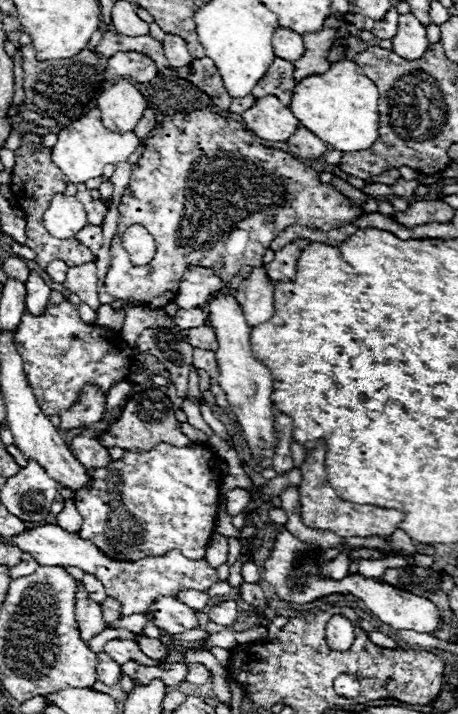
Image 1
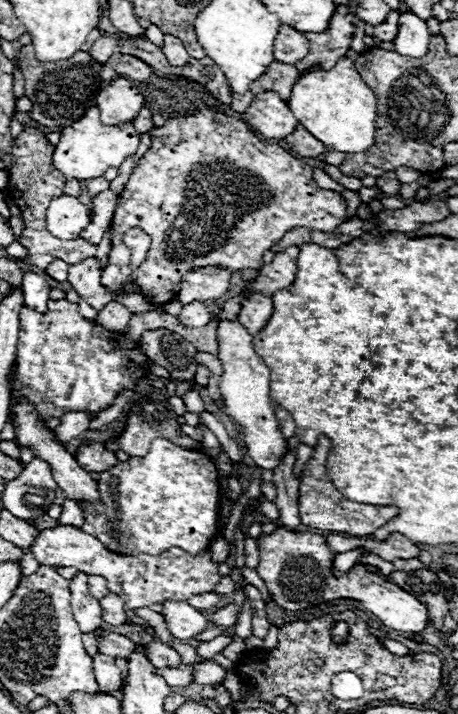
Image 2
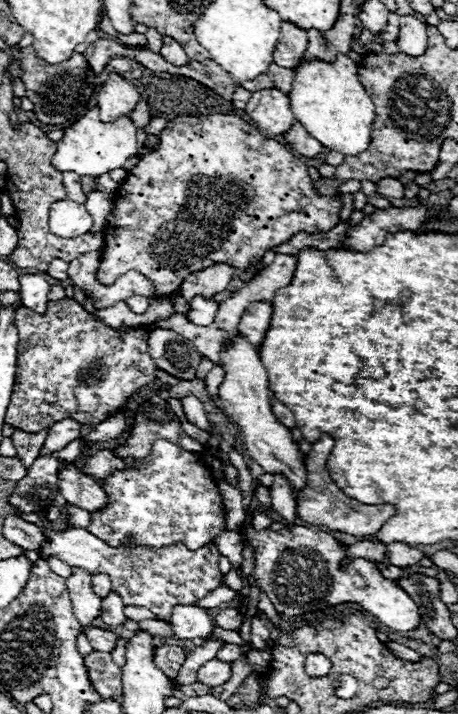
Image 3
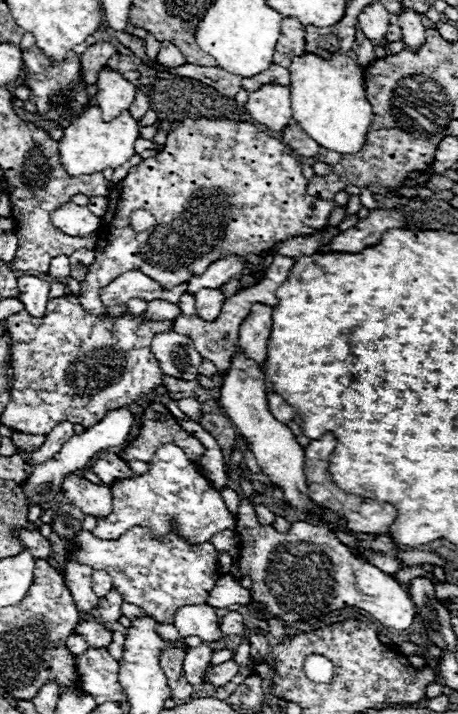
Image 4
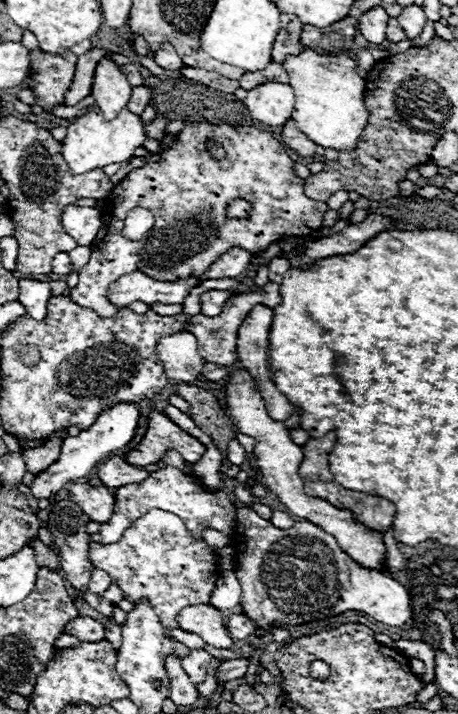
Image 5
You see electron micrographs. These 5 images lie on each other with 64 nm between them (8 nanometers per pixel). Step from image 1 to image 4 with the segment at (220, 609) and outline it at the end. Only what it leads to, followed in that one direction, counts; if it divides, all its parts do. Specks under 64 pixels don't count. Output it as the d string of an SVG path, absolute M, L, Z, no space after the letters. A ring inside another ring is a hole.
M228 612L220 618L220 630L226 634L226 636L242 636L246 626L244 626L244 620L238 612Z

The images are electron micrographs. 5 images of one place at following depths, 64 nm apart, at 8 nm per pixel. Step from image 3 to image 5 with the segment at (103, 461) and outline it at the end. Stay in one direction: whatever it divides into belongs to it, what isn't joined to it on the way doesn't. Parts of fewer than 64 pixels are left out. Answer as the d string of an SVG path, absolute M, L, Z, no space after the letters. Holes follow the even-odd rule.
M110 456L106 462L102 462L96 470L96 474L100 476L102 484L106 488L118 488L118 486L124 486L124 484L132 484L132 482L140 482L144 480L146 476L150 476L150 472L146 470L140 470L132 464L128 464L122 456Z

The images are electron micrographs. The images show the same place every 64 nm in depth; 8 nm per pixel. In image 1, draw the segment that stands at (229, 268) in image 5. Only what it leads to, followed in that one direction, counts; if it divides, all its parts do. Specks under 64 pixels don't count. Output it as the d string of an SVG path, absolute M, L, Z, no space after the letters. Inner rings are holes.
M190 264L190 268L186 268L184 272L184 278L182 278L182 284L180 284L180 290L174 302L184 310L200 308L212 298L214 292L222 288L224 284L212 270Z

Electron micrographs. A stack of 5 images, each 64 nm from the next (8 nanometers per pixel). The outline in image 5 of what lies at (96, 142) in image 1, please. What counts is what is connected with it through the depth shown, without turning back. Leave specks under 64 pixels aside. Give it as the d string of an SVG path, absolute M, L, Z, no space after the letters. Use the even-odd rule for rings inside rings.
M92 108L88 114L78 116L68 126L68 134L62 140L62 156L70 166L70 172L84 174L94 168L104 168L108 164L122 164L130 160L134 150L144 140L146 136L144 136L144 126L140 122L140 116L132 114L128 108L124 108L114 120L104 120L102 112L98 108Z

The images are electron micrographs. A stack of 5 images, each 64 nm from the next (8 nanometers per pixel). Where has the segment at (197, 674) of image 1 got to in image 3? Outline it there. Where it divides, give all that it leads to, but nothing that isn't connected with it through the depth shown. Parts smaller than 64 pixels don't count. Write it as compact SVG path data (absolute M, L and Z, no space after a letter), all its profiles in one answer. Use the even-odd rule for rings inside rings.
M214 658L206 662L202 668L198 668L198 682L206 686L220 686L230 680L230 672L232 672L232 666L228 662L220 662Z

